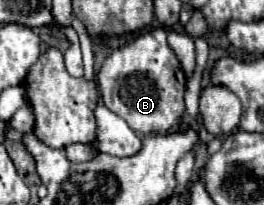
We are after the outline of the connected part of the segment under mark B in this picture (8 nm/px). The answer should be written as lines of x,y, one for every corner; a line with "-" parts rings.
163,28
149,30
111,52
97,74
97,88
103,104
119,114
137,134
165,134
179,126
185,104
185,74
167,44
167,32

